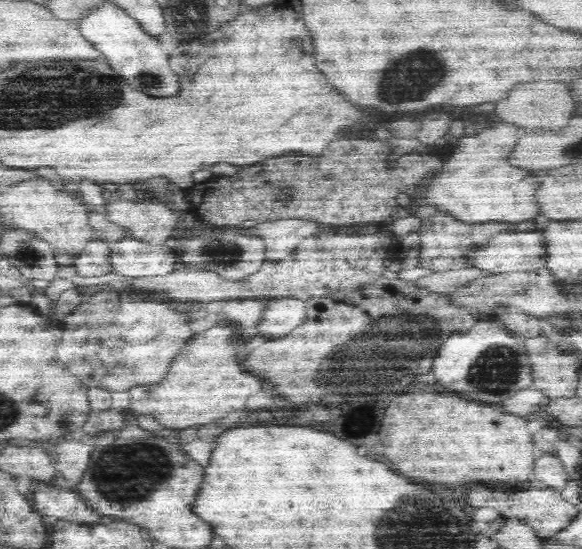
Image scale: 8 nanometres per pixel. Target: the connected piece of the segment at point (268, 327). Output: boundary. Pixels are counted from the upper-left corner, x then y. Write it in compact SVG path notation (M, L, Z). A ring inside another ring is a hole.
M267 297L257 321L257 333L265 339L289 335L305 319L306 302L294 297Z

